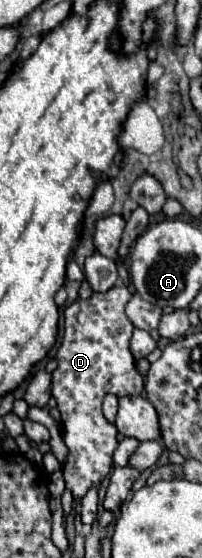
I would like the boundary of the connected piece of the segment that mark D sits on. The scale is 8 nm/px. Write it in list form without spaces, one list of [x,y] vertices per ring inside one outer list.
[[[112,286],[108,292],[94,292],[88,300],[78,298],[64,310],[66,330],[56,354],[58,368],[52,372],[52,396],[58,402],[64,426],[62,438],[68,448],[62,472],[74,500],[80,500],[92,486],[98,486],[114,464],[112,454],[118,446],[118,430],[102,414],[104,396],[108,392],[116,396],[144,392],[144,378],[136,370],[130,352],[134,324],[124,312],[130,298],[132,292],[126,286]]]

